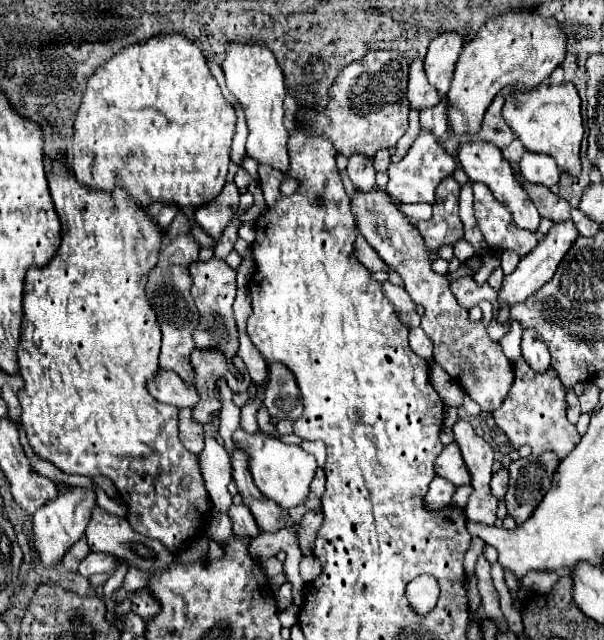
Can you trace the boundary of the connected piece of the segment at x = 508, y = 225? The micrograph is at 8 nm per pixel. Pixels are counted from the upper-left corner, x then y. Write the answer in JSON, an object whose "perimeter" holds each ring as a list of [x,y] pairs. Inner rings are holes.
{"perimeter":[[[474,183],[474,217],[486,243],[496,251],[526,255],[538,243],[538,235],[518,229],[512,217],[508,217],[508,209],[504,209],[504,205],[492,197],[492,191],[480,183]]]}

